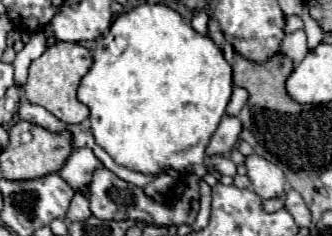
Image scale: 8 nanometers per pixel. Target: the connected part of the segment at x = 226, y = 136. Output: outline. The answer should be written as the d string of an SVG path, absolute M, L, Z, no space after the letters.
M225 115L221 119L221 125L217 129L217 133L213 135L209 147L207 147L207 155L213 155L213 153L221 153L221 155L227 155L235 143L239 141L239 133L241 133L241 121L239 117L231 117L231 115Z

